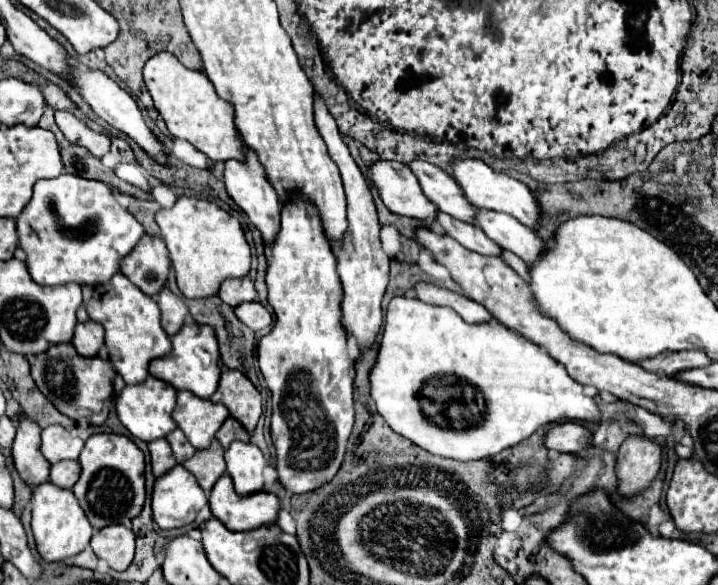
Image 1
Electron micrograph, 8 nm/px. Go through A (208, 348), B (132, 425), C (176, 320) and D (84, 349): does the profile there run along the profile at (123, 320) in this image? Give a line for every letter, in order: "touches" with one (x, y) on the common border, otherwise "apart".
A: touches (160, 356)
B: touches (138, 382)
C: touches (160, 318)
D: touches (101, 326)

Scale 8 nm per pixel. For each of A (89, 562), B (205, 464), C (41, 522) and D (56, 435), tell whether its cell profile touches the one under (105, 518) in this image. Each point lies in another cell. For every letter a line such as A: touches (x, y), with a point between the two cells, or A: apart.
A: apart
B: apart
C: touches (82, 509)
D: touches (81, 450)

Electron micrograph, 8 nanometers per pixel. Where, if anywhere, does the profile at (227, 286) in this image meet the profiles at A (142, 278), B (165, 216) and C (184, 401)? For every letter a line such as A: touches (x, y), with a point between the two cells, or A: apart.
A: apart
B: touches (226, 278)
C: apart

